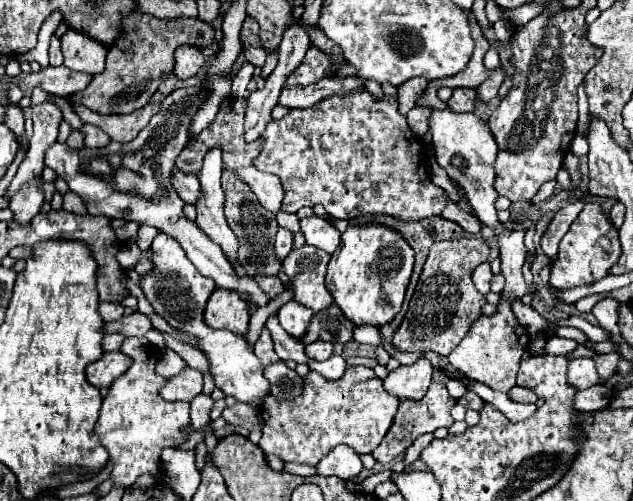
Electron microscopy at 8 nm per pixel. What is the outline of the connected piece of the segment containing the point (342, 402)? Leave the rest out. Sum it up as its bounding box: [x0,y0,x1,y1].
[260,367,400,461]

